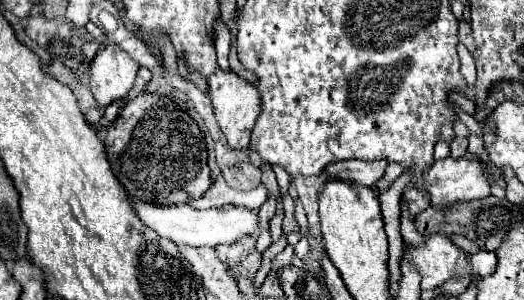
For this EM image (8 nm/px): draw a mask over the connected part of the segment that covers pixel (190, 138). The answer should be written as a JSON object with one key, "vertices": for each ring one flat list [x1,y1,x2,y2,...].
{"vertices":[[141,93,127,101,115,123,107,129,105,151,115,177,127,193,151,205,169,207,187,199,199,199,211,185,207,149,199,127,167,97]]}

